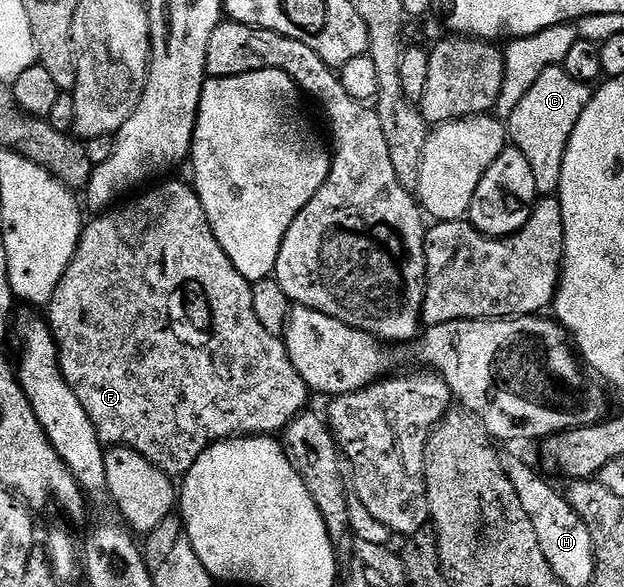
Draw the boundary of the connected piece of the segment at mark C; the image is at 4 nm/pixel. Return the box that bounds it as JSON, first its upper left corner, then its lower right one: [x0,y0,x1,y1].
[507,65,594,195]

